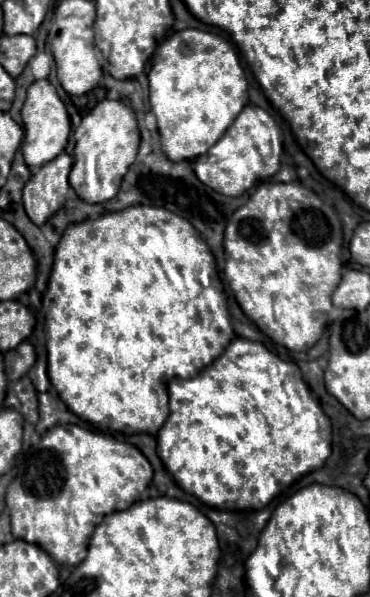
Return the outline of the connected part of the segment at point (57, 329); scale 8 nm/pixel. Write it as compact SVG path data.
M134 205L104 213L96 219L86 219L80 223L72 223L54 255L54 267L48 281L48 287L42 298L42 307L45 310L46 349L48 360L48 377L60 399L68 405L70 411L74 411L80 419L92 423L92 425L106 425L112 431L120 431L123 434L148 433L156 435L164 421L168 419L168 379L172 377L194 377L204 367L208 367L212 361L221 355L226 346L234 339L233 330L226 300L226 293L216 273L214 256L210 253L206 241L200 237L200 233L182 217L176 213L152 205Z

